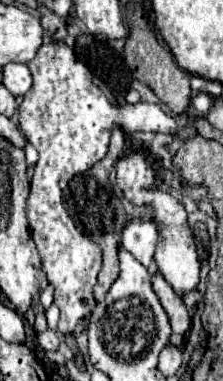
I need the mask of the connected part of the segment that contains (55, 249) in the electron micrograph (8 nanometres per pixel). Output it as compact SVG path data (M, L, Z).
M64 42L42 44L34 60L28 62L28 68L34 82L18 106L18 116L22 134L40 154L28 198L28 220L32 238L42 256L42 266L48 282L52 282L56 288L54 304L58 304L60 308L58 330L62 334L70 334L78 320L90 316L96 306L92 288L102 266L102 250L78 232L76 224L64 208L62 190L78 172L86 172L106 156L110 134L114 128L122 128L128 134L138 130L174 134L176 120L152 102L126 106L110 104L108 98L92 82L94 76L90 68L82 64L76 58L74 50Z

